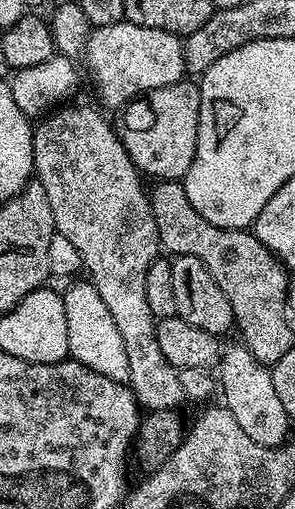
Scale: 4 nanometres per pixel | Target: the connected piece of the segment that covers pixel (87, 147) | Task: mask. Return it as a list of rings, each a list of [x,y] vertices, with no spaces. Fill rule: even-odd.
[[[64,106],[53,111],[35,125],[32,134],[32,167],[35,179],[46,190],[57,233],[67,238],[74,249],[78,250],[83,267],[92,275],[88,275],[90,283],[101,295],[103,302],[106,302],[106,310],[110,310],[110,318],[114,318],[114,326],[118,326],[118,334],[122,334],[122,346],[126,346],[128,363],[126,384],[135,394],[137,405],[144,410],[179,409],[180,403],[186,400],[184,384],[177,369],[170,362],[166,362],[158,346],[158,321],[150,314],[150,305],[146,303],[146,270],[150,270],[162,249],[158,226],[152,213],[152,201],[146,188],[144,192],[145,181],[126,154],[113,125],[111,128],[92,108],[70,107],[72,106]]]

